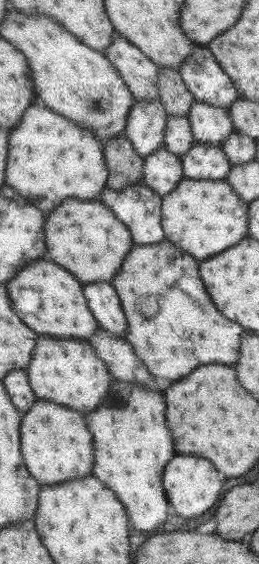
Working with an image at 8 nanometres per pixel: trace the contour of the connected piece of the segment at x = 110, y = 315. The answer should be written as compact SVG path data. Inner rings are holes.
M91 282L85 285L85 295L100 327L125 338L127 321L115 289L107 282Z

